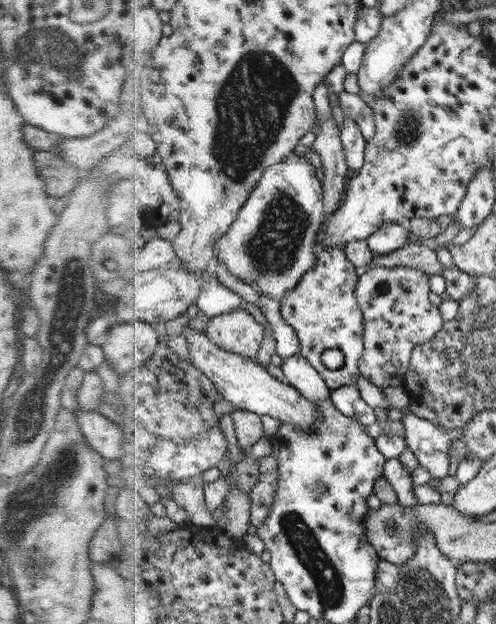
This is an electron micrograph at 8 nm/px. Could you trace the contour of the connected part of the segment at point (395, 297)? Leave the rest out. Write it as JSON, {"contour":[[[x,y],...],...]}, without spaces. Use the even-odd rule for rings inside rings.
{"contour":[[[410,266],[376,267],[370,268],[358,282],[356,293],[367,321],[367,348],[361,372],[379,388],[402,385],[412,363],[412,349],[430,341],[442,329],[440,311],[430,303],[428,274],[424,272]]]}

